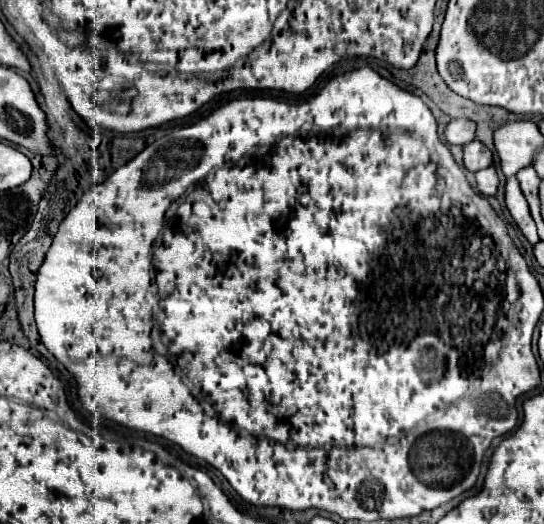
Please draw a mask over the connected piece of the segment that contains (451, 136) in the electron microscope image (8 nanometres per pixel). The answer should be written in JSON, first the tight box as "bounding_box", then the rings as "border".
{"bounding_box":[445,119,475,145],"border":[[[451,119],[445,127],[445,139],[449,145],[463,145],[475,139],[475,123],[469,119]]]}

